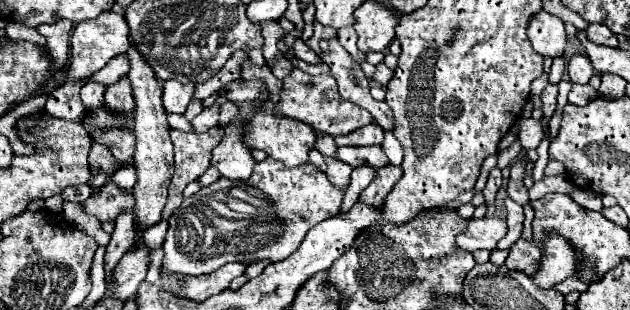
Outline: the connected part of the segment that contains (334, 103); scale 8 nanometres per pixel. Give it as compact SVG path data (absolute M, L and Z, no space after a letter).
M294 69L282 83L284 83L284 87L282 87L280 101L276 103L276 115L302 121L306 125L312 125L316 131L324 131L332 137L348 135L354 129L360 129L360 127L372 123L372 115L366 109L352 105L350 101L344 101L338 95L338 87L336 87L336 81L332 75L312 77L300 69Z

